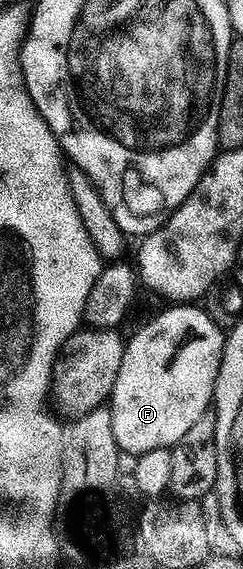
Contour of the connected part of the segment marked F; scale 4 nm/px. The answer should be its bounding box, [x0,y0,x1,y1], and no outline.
[111,304,226,456]

